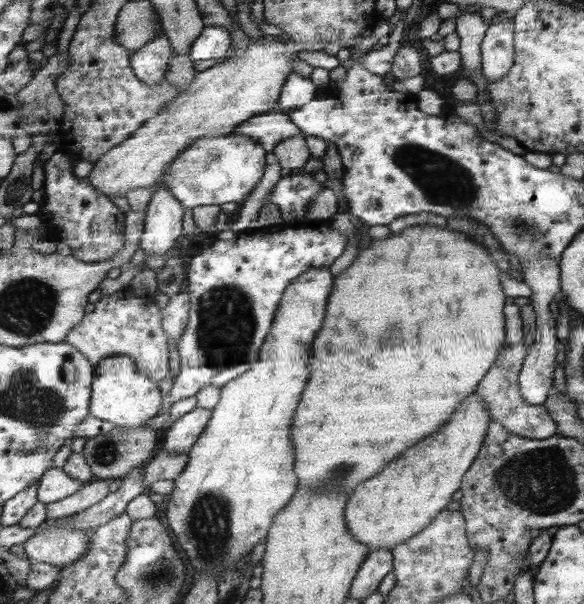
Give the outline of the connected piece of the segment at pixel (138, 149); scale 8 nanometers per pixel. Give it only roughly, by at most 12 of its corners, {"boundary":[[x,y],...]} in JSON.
{"boundary":[[269,37],[197,72],[114,147],[98,192],[154,189],[200,138],[279,105],[293,41]]}

